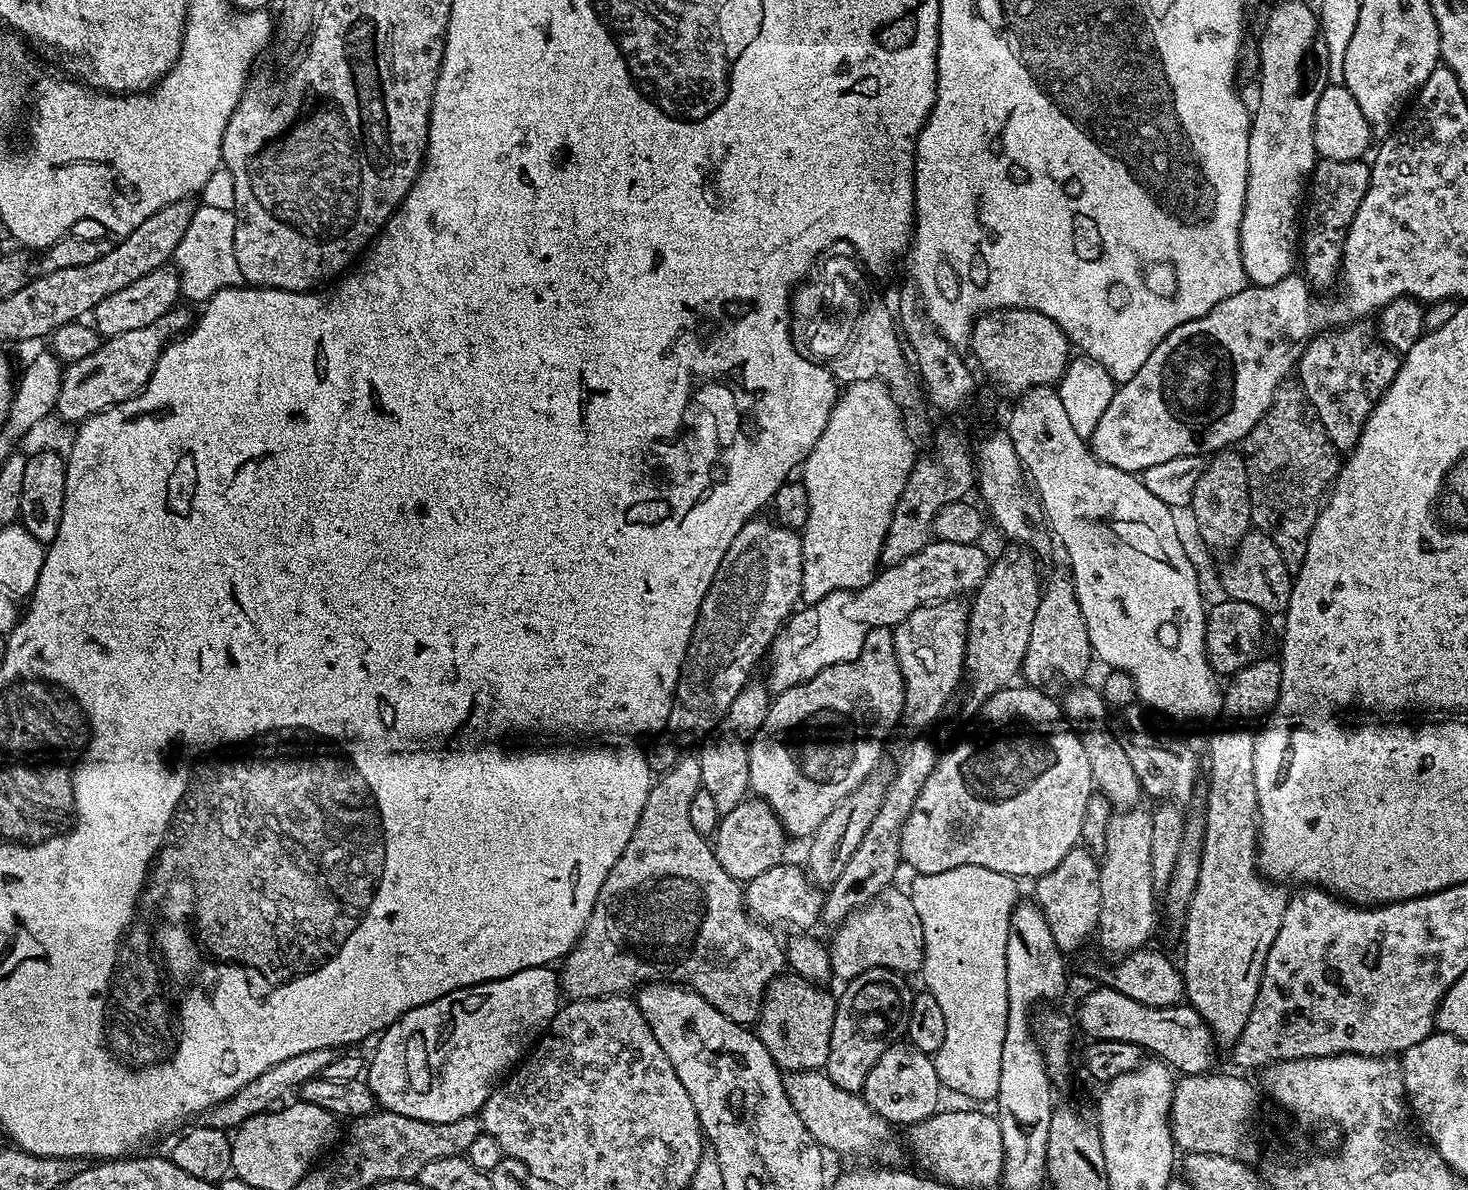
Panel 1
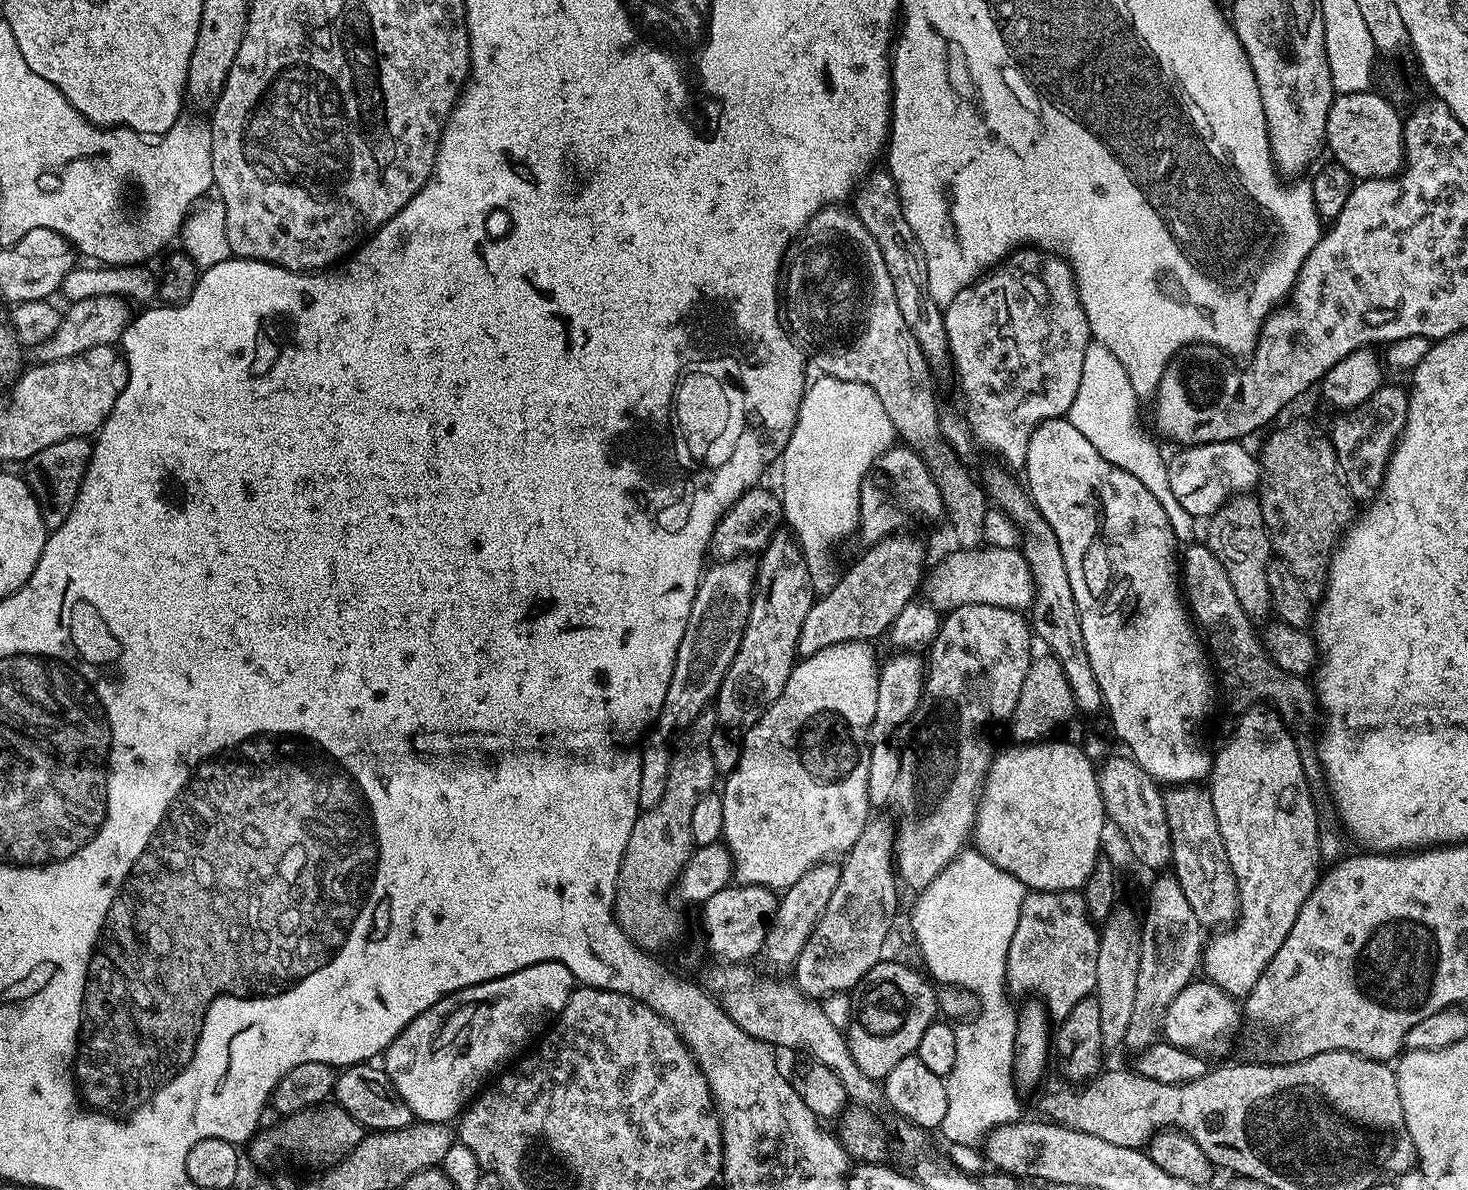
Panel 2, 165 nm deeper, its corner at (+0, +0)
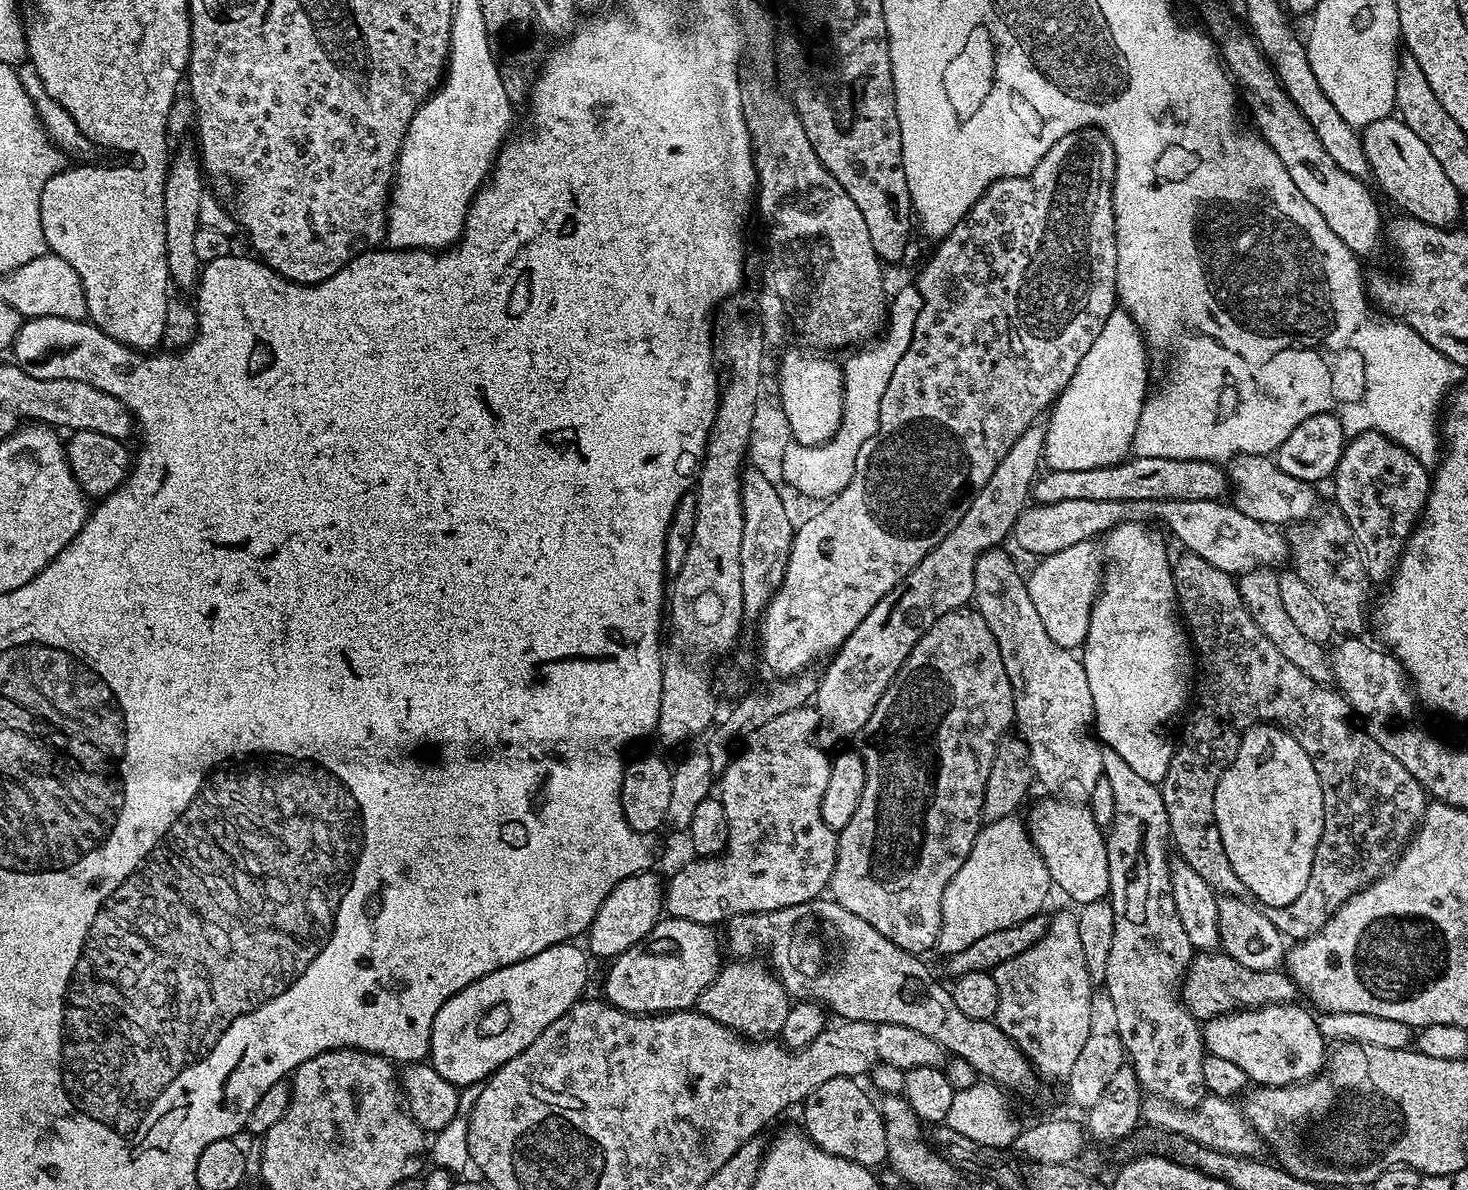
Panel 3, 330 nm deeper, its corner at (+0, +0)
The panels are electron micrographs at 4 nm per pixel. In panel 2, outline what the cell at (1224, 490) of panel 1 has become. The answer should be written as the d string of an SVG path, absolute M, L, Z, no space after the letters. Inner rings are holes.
M1244 496L1219 508L1207 521L1208 548L1226 566L1226 574L1230 577L1230 586L1234 586L1234 595L1242 602L1242 610L1253 622L1261 622L1273 611L1272 587L1268 581L1268 566L1274 559L1272 543L1266 530L1266 522L1262 518L1260 501Z

